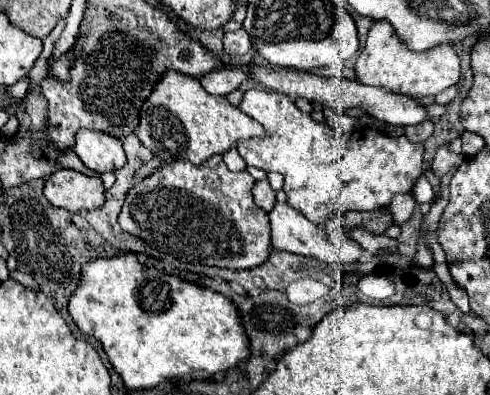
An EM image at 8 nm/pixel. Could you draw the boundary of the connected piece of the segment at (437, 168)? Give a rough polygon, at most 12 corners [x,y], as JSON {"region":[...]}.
{"region":[[441,145],[435,155],[433,171],[437,177],[457,169],[463,163],[463,154],[449,151]]}

